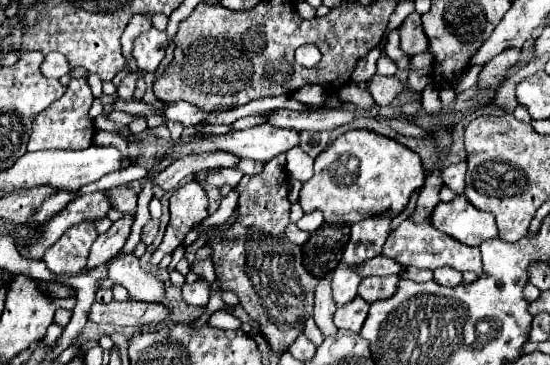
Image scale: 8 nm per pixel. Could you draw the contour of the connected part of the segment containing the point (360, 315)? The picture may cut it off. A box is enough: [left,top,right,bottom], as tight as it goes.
[334,297,368,333]

